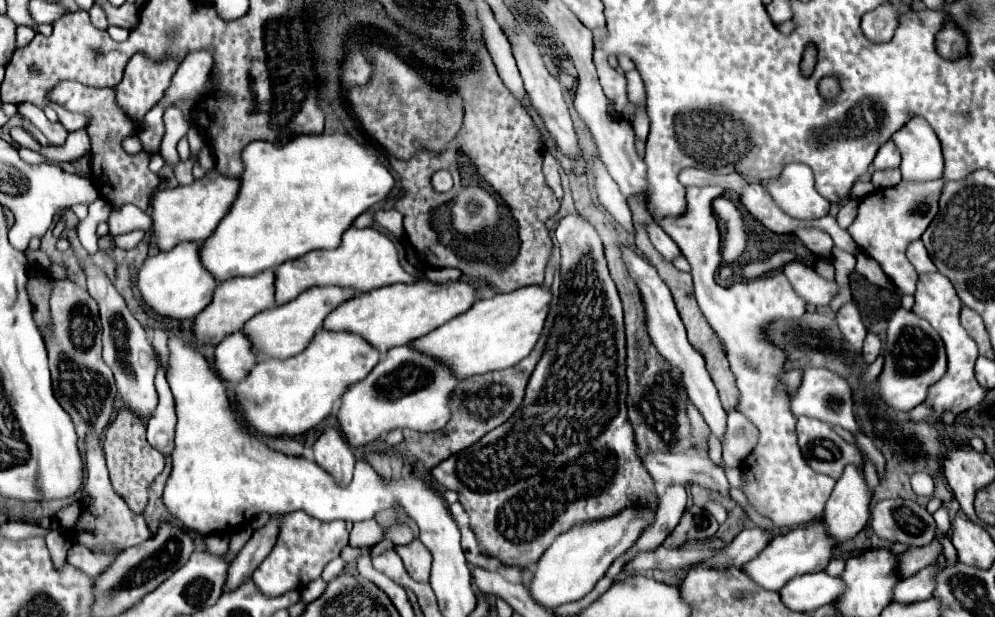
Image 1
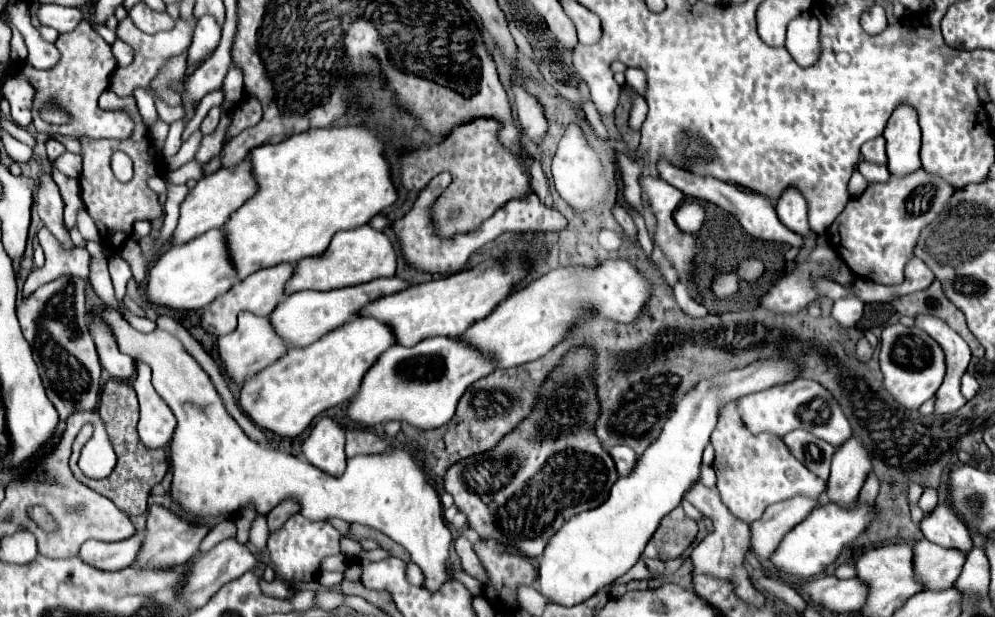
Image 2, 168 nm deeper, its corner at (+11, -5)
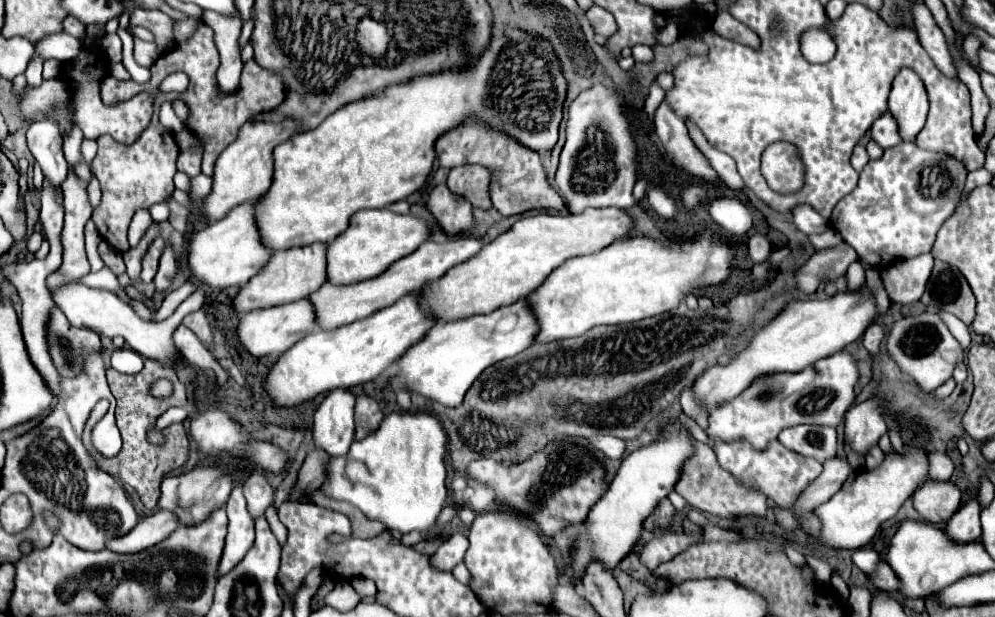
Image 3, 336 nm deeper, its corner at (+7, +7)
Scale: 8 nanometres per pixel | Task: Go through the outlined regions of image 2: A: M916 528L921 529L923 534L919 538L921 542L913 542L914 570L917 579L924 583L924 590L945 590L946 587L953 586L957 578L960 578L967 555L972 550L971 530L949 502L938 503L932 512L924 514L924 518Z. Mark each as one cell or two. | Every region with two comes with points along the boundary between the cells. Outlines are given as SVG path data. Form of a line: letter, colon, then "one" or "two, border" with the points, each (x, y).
A: two, border (921, 538), (926, 538), (944, 547), (953, 547), (968, 552)

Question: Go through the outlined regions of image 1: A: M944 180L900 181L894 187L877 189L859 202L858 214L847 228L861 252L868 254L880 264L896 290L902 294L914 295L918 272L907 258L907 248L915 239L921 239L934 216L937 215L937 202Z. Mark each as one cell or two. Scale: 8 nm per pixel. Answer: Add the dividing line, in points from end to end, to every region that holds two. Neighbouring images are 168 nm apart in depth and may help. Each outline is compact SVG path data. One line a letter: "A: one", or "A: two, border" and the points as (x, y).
A: one

